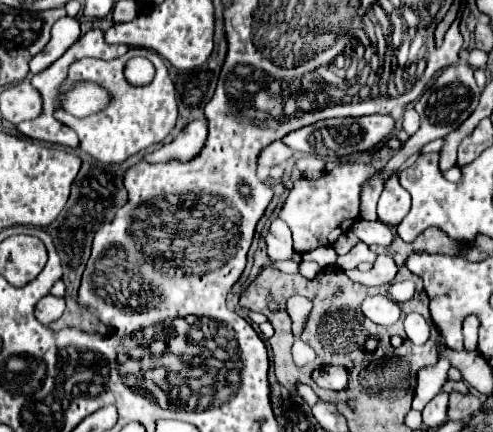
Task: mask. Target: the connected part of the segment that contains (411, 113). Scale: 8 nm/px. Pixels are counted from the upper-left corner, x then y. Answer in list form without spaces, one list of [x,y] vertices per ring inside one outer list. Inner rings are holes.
[[[409,107],[409,109],[405,111],[403,129],[405,129],[405,133],[409,133],[409,135],[413,135],[413,133],[419,129],[419,115],[417,115],[417,111],[415,111],[413,107]]]

